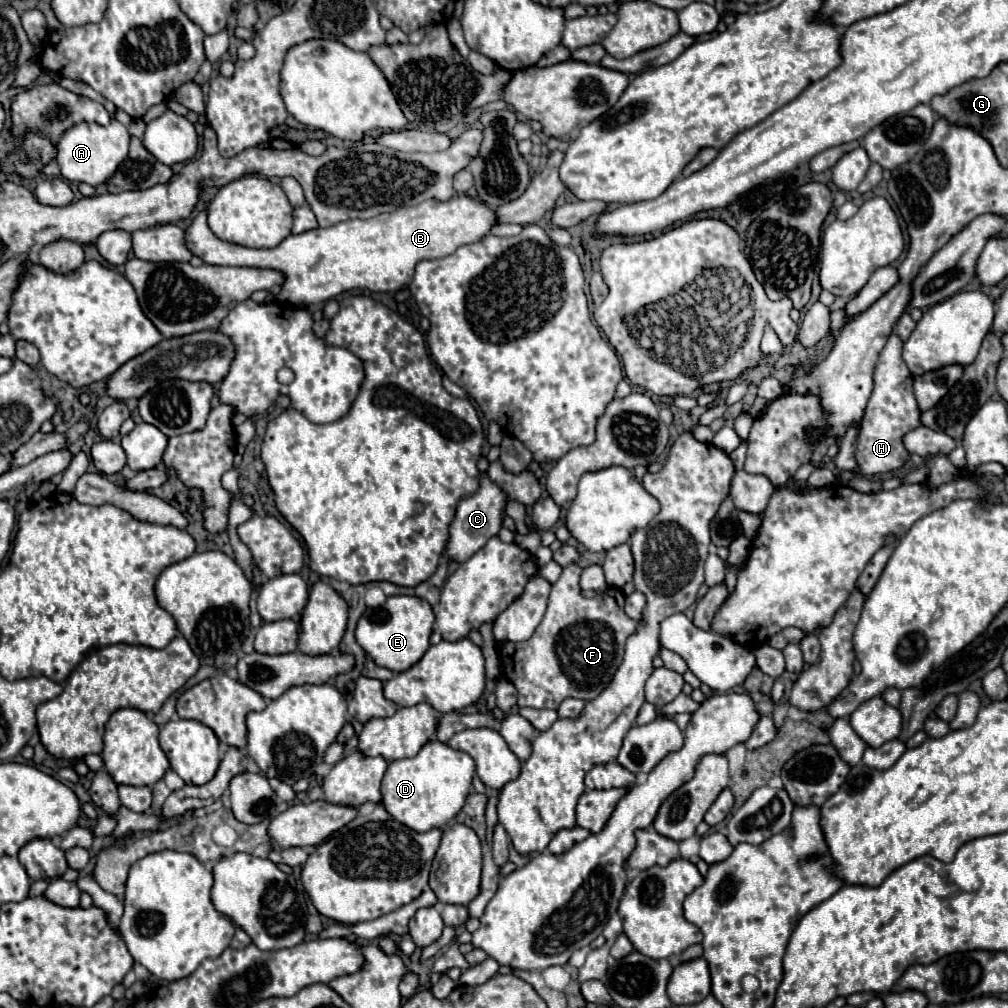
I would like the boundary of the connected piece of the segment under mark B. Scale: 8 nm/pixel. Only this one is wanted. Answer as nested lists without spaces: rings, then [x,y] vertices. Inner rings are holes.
[[[455,196],[449,202],[437,202],[437,200],[425,200],[423,204],[411,206],[411,208],[399,208],[399,212],[391,214],[379,214],[369,220],[345,220],[329,228],[315,228],[303,234],[291,234],[287,236],[279,246],[275,248],[243,248],[237,244],[229,244],[219,240],[211,228],[207,226],[207,210],[203,210],[193,224],[187,228],[187,246],[193,254],[203,258],[207,264],[221,264],[221,266],[253,266],[253,268],[269,268],[277,270],[285,276],[281,284],[281,292],[277,294],[277,300],[291,302],[291,304],[319,304],[335,298],[337,294],[353,288],[367,288],[373,292],[385,292],[385,290],[401,290],[413,280],[413,272],[417,262],[421,260],[433,260],[443,258],[455,252],[463,244],[473,244],[475,240],[481,240],[489,228],[495,224],[493,210],[483,204],[477,198],[469,196]]]

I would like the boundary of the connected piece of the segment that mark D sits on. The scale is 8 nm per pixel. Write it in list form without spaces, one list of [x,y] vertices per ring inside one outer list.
[[[429,740],[415,758],[395,760],[387,766],[381,782],[385,810],[407,824],[415,832],[427,832],[431,828],[443,828],[447,820],[455,818],[463,808],[467,794],[471,792],[471,778],[475,776],[475,762],[469,754],[453,750],[449,744]]]

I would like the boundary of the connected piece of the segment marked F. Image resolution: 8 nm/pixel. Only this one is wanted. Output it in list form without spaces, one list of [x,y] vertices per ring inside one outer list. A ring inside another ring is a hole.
[[[577,564],[565,566],[561,578],[553,584],[547,612],[537,630],[533,632],[533,636],[523,642],[507,642],[507,640],[497,642],[503,676],[517,688],[519,706],[557,710],[557,706],[567,698],[579,698],[583,702],[597,698],[607,688],[613,674],[621,666],[627,638],[635,634],[639,628],[639,620],[629,618],[623,606],[625,606],[625,594],[619,588],[607,588],[597,598],[581,596],[579,566]]]

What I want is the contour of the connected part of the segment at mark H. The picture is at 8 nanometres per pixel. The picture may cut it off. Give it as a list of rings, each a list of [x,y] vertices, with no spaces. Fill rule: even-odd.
[[[893,332],[885,348],[881,350],[875,366],[875,388],[867,402],[867,410],[859,422],[859,434],[855,444],[855,460],[861,476],[877,476],[883,472],[899,470],[909,460],[909,452],[903,446],[903,436],[921,426],[921,410],[913,394],[913,376],[901,358],[901,348],[903,340],[897,332]]]

